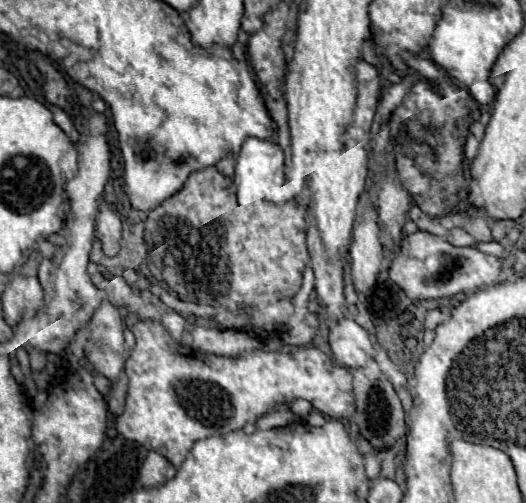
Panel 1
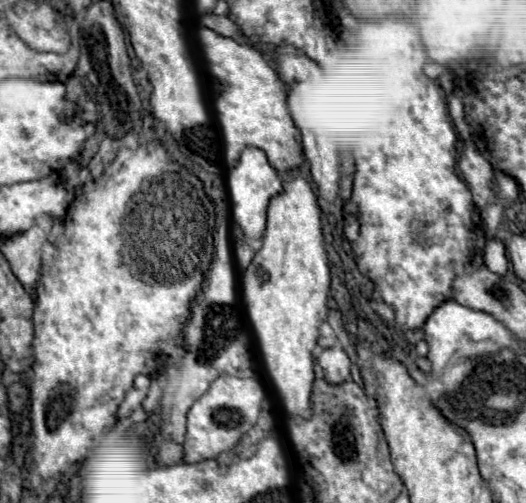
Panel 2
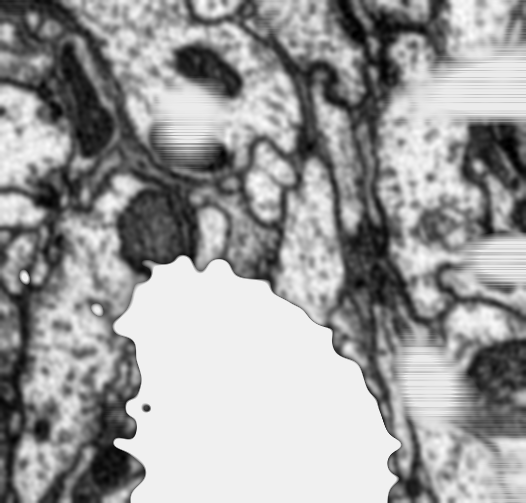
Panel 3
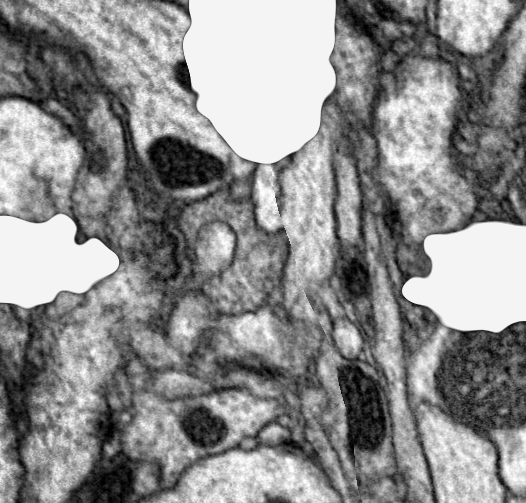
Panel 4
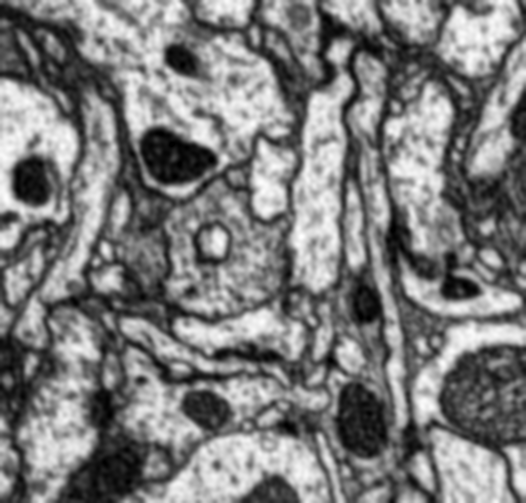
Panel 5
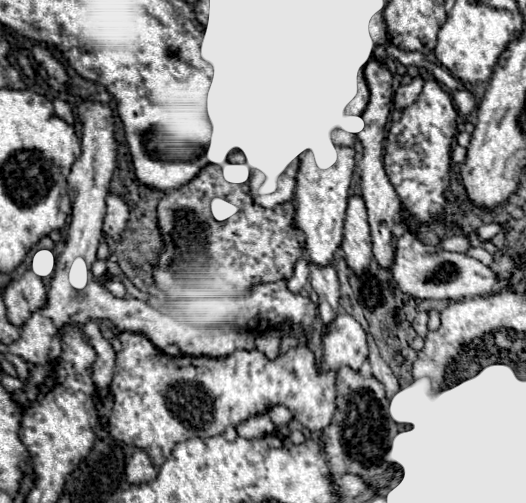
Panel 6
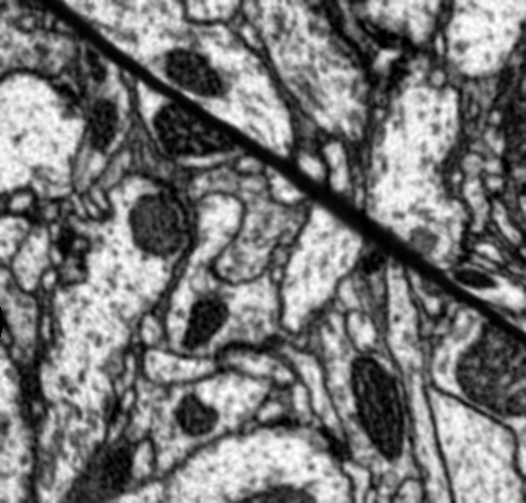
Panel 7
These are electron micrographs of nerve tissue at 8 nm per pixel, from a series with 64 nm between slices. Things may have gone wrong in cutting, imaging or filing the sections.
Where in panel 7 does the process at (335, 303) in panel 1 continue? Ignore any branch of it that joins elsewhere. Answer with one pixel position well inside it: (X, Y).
(377, 427)

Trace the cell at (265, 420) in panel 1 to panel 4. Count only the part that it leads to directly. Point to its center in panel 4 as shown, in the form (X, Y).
(273, 434)

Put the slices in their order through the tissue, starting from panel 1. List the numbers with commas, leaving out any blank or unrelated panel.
1, 6, 5, 4, 7, 3, 2

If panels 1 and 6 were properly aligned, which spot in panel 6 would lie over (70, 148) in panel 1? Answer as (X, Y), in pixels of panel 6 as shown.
(74, 140)

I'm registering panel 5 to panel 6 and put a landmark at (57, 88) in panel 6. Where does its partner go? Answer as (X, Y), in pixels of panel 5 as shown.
(63, 81)

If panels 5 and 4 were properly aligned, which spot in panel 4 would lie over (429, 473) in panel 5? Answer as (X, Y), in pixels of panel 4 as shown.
(423, 464)

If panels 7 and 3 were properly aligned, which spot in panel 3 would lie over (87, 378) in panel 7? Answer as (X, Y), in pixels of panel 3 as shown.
(72, 385)

